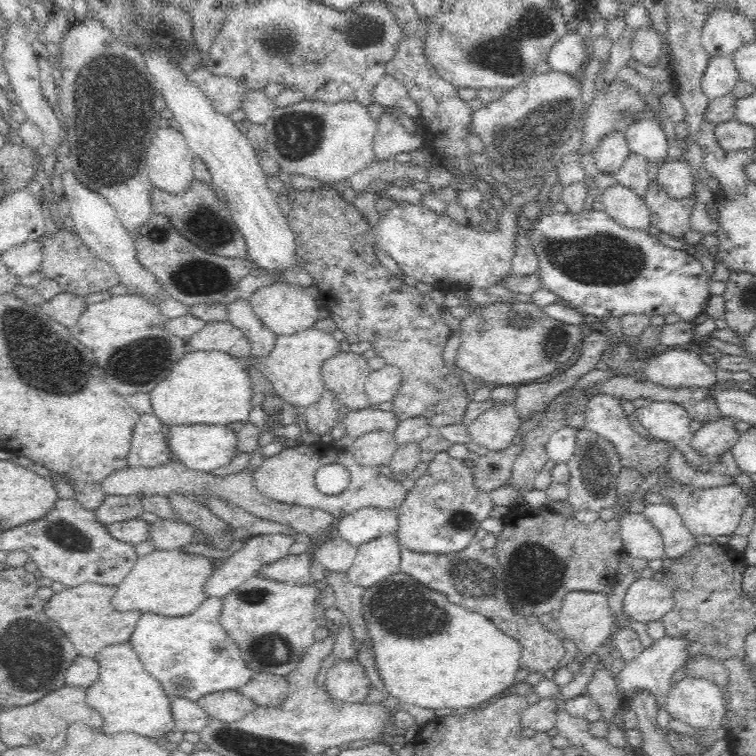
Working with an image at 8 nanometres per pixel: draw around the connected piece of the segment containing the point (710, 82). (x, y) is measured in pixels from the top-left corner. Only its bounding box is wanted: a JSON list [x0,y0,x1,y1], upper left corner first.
[701,57,738,100]

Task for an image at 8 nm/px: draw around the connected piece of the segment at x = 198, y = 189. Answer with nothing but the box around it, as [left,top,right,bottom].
[150,179,247,258]

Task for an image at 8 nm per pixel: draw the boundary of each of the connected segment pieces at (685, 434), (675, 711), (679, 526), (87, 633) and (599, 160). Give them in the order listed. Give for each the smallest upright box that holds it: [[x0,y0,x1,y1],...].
[[635,402,704,468],[666,676,725,732],[642,504,697,561],[45,581,140,658],[592,131,630,175]]

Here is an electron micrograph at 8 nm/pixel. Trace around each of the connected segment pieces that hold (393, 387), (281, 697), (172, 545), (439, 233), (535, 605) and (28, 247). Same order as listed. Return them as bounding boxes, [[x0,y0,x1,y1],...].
[[365,365,401,407],[238,672,290,708],[147,519,195,550],[375,202,518,292],[494,506,625,614],[1,240,42,282]]

